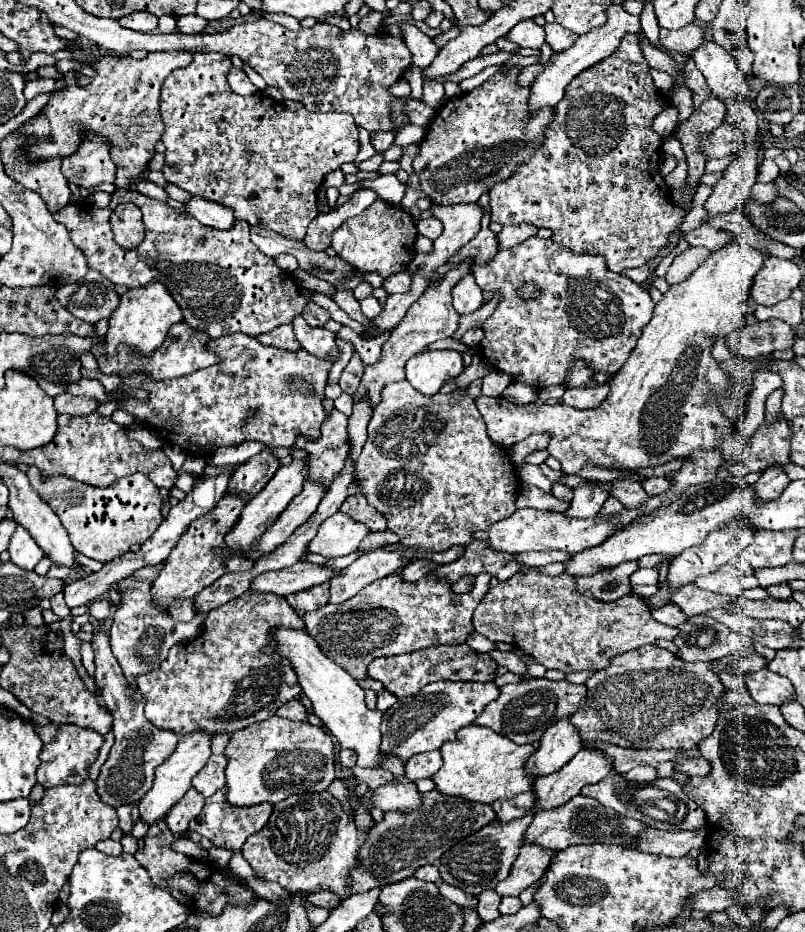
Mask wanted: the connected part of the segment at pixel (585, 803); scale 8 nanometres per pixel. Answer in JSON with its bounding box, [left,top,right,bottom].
[523,795,643,851]

